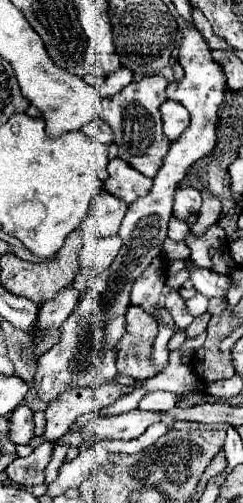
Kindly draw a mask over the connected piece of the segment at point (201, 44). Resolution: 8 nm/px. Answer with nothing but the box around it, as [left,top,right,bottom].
[35,22,227,402]

